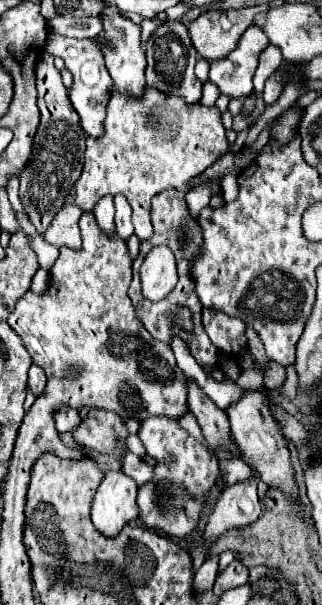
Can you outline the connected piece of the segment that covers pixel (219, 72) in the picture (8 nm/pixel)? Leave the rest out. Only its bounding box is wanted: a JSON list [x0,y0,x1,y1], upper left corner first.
[210,26,268,98]

